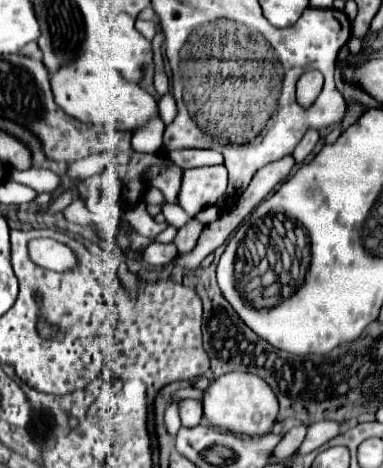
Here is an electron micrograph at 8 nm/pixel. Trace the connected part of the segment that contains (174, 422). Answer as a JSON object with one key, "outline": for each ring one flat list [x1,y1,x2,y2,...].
{"outline":[[173,399,171,405,165,411,165,429,167,429,169,435,175,435,181,427,181,421,179,421,179,415,177,415,177,403,179,403,179,399]]}

